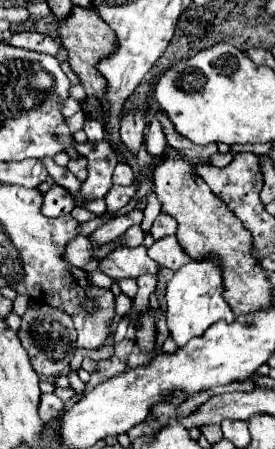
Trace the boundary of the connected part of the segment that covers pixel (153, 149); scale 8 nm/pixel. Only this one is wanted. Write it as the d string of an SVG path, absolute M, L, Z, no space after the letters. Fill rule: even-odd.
M162 109L156 111L150 119L150 127L146 133L146 149L152 155L162 155L162 151L166 149L166 141L164 141L164 131L160 129L160 117L164 117Z

